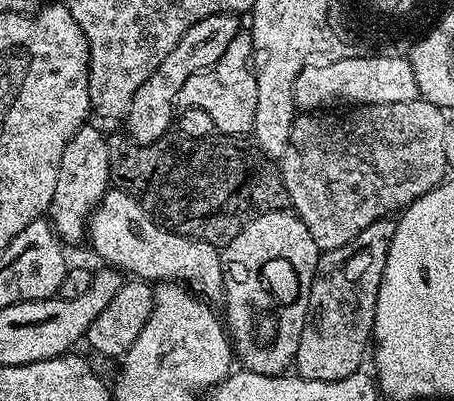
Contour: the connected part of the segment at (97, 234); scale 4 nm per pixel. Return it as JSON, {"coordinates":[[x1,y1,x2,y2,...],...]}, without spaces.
{"coordinates":[[124,190,106,192,104,200,93,211,93,219,87,228,90,239,93,238,93,248,105,259,103,261,125,274,132,274,146,282,188,282,190,285,198,284,205,292,222,291,223,256,218,245,166,230]]}

